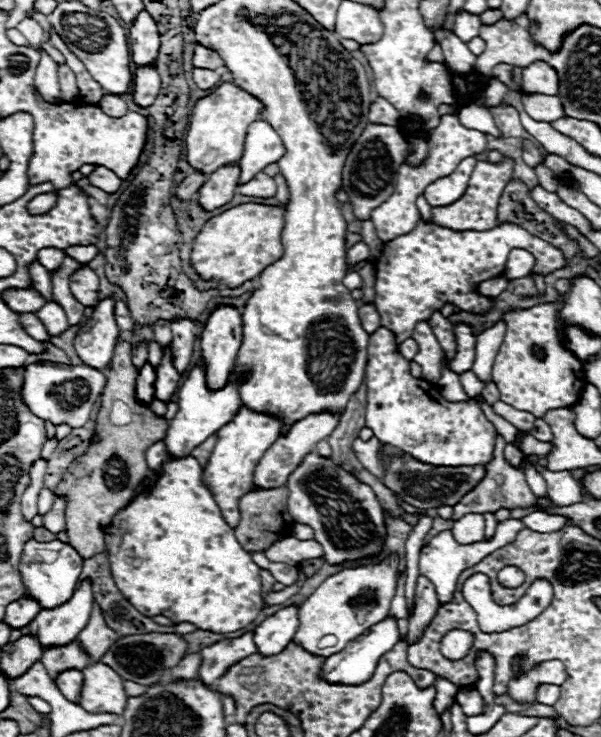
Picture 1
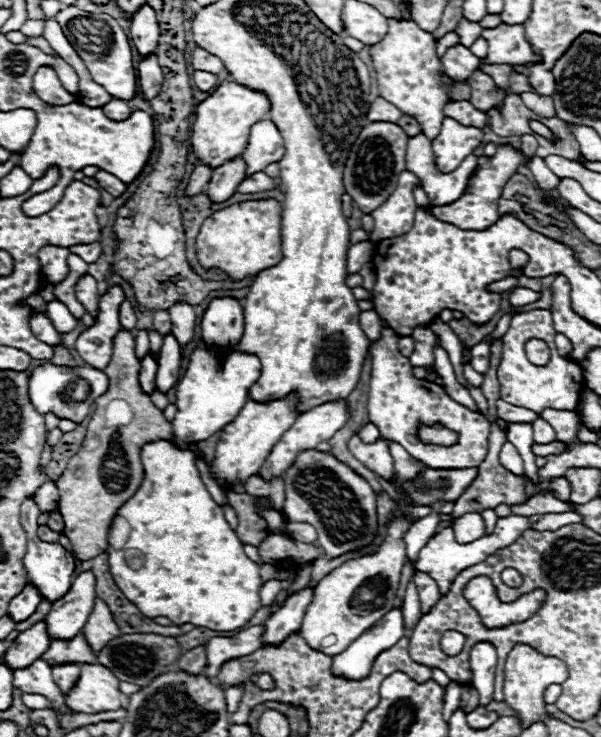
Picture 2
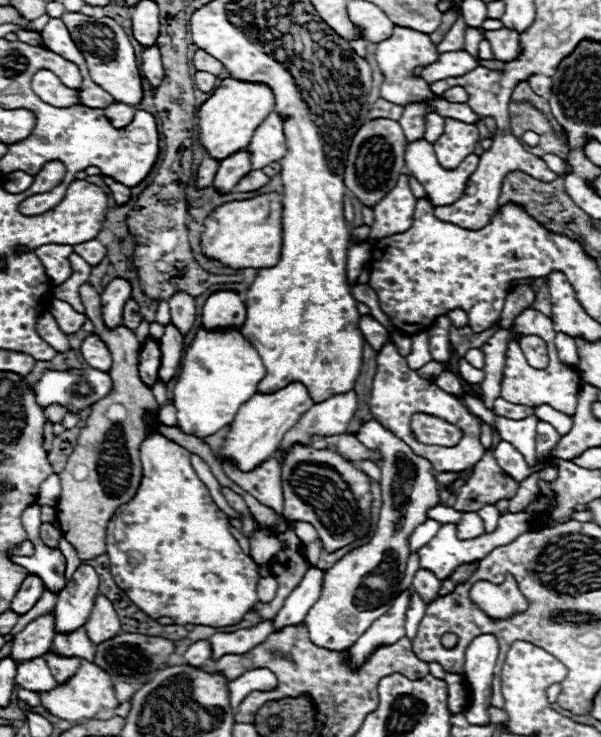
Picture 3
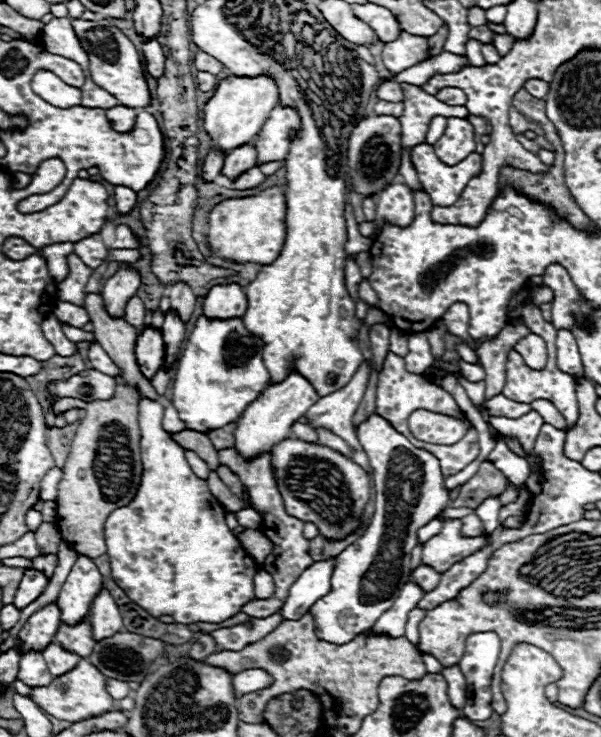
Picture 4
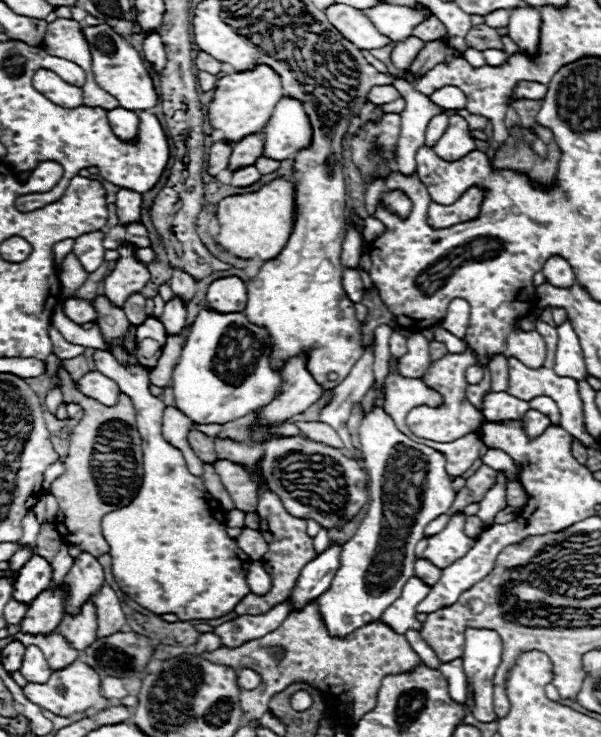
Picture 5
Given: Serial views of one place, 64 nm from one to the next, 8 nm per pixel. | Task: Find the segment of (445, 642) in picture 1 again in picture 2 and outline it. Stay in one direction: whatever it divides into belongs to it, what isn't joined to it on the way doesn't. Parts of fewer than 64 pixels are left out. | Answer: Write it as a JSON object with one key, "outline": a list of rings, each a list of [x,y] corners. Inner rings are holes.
{"outline":[[[449,630],[442,635],[441,648],[446,650],[446,654],[458,654],[462,646],[464,646],[464,636],[462,636],[462,633]]]}

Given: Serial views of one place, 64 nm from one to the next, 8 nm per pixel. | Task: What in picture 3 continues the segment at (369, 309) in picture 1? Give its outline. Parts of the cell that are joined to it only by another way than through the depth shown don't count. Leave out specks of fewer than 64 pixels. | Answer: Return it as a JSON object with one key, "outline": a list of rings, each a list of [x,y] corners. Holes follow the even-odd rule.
{"outline":[[[366,314],[366,316],[360,318],[360,330],[362,330],[364,338],[368,340],[368,344],[376,352],[380,352],[382,346],[386,344],[386,340],[388,340],[388,330],[380,322],[376,322],[370,314]]]}

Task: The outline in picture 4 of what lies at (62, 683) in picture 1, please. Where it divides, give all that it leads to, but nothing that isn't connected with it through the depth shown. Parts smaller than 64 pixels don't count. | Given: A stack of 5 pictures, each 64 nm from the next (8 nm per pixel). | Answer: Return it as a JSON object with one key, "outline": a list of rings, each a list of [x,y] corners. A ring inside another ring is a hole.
{"outline":[[[54,640],[42,650],[42,654],[44,654],[44,660],[48,662],[48,670],[50,670],[52,676],[60,676],[60,674],[72,670],[80,662],[80,656],[78,654],[72,654],[72,652],[64,650]]]}

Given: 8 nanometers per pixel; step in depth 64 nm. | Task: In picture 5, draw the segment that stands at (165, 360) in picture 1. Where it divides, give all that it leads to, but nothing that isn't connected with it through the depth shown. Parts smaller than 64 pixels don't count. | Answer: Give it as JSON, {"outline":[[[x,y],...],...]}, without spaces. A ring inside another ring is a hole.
{"outline":[[[174,296],[170,302],[166,302],[164,314],[160,318],[162,318],[168,334],[180,332],[182,326],[184,326],[184,322],[186,322],[186,306],[184,306],[184,300]]]}

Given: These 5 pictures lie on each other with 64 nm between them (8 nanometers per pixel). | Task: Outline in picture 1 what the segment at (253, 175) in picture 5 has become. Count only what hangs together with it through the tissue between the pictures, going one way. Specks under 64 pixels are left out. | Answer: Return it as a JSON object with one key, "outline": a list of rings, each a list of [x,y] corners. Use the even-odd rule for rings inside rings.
{"outline":[[[260,172],[260,174],[256,174],[256,178],[252,178],[252,182],[246,182],[244,186],[238,186],[236,192],[244,194],[244,196],[268,198],[268,196],[276,194],[276,182],[274,182],[274,178],[270,178],[264,172]]]}

